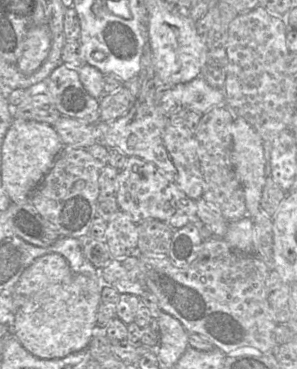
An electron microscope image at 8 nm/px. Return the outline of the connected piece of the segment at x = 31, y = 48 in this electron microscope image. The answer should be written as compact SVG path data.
M49 25L29 28L25 36L22 55L17 62L18 69L26 76L34 74L48 57L51 42Z

